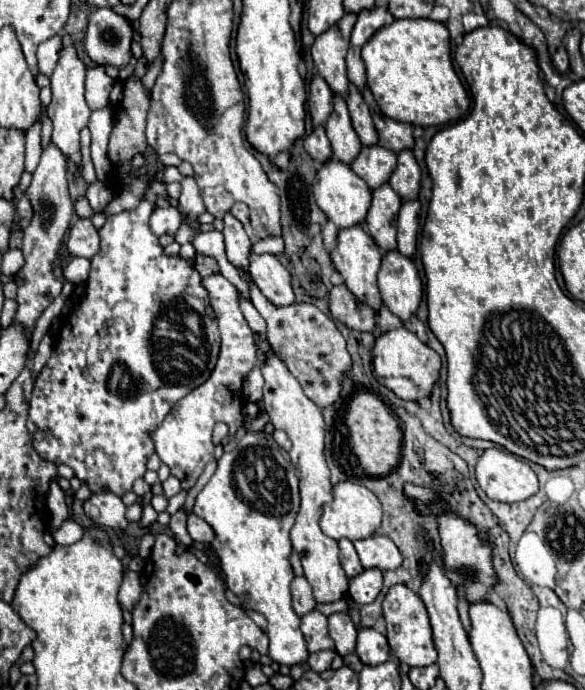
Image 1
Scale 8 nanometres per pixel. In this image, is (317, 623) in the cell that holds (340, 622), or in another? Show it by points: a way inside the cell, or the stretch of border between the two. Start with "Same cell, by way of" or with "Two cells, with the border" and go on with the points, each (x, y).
Two cells, with the border (327, 616), (329, 637), (331, 637), (331, 639), (333, 639), (333, 641), (335, 642), (334, 650)

